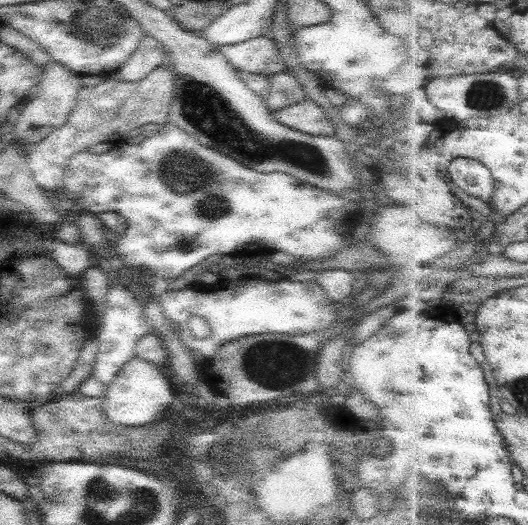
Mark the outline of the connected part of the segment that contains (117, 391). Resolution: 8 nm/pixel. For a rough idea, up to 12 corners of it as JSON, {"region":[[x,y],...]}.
{"region":[[133,356],[108,384],[105,416],[155,420],[173,400],[161,367]]}

